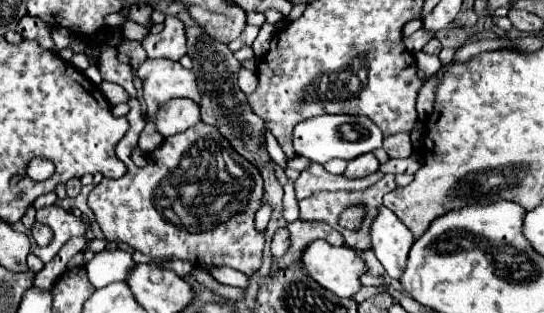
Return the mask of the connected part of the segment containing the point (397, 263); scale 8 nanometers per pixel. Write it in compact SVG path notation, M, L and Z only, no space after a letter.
M379 206L379 212L371 222L369 238L371 250L375 252L377 260L383 264L387 274L399 280L405 268L409 248L413 244L411 232L401 224L401 220L395 216L393 210Z

